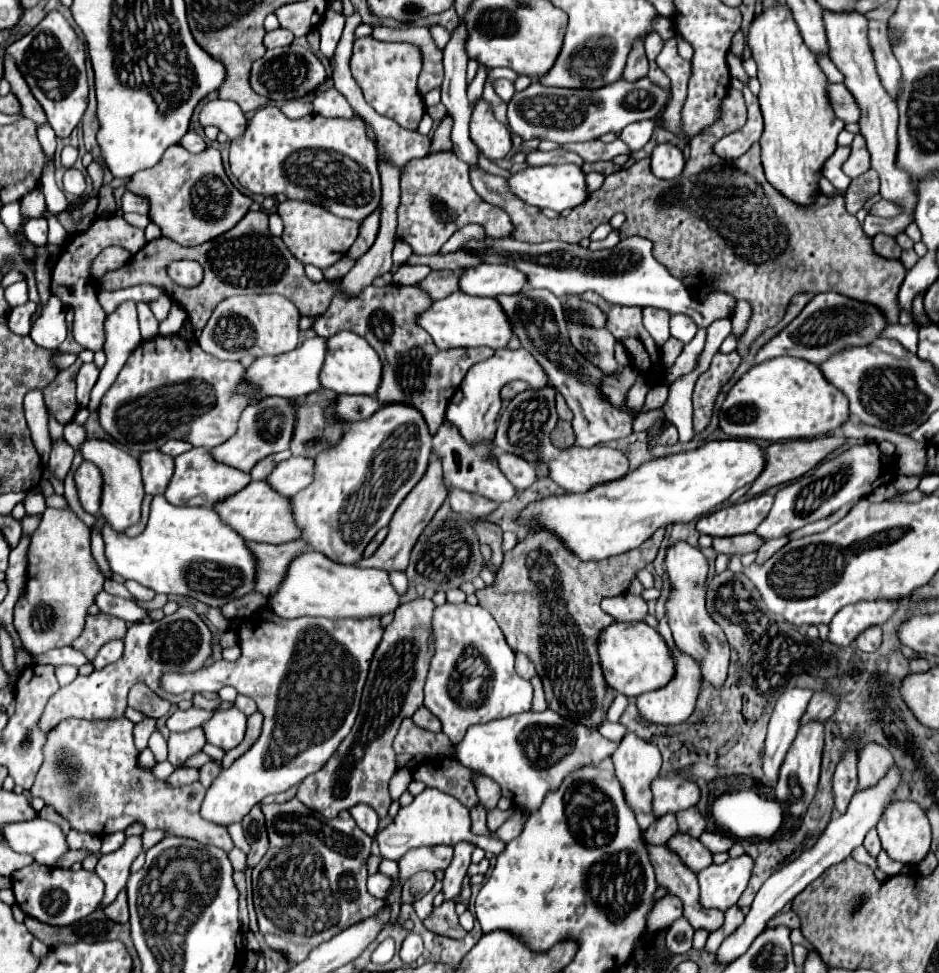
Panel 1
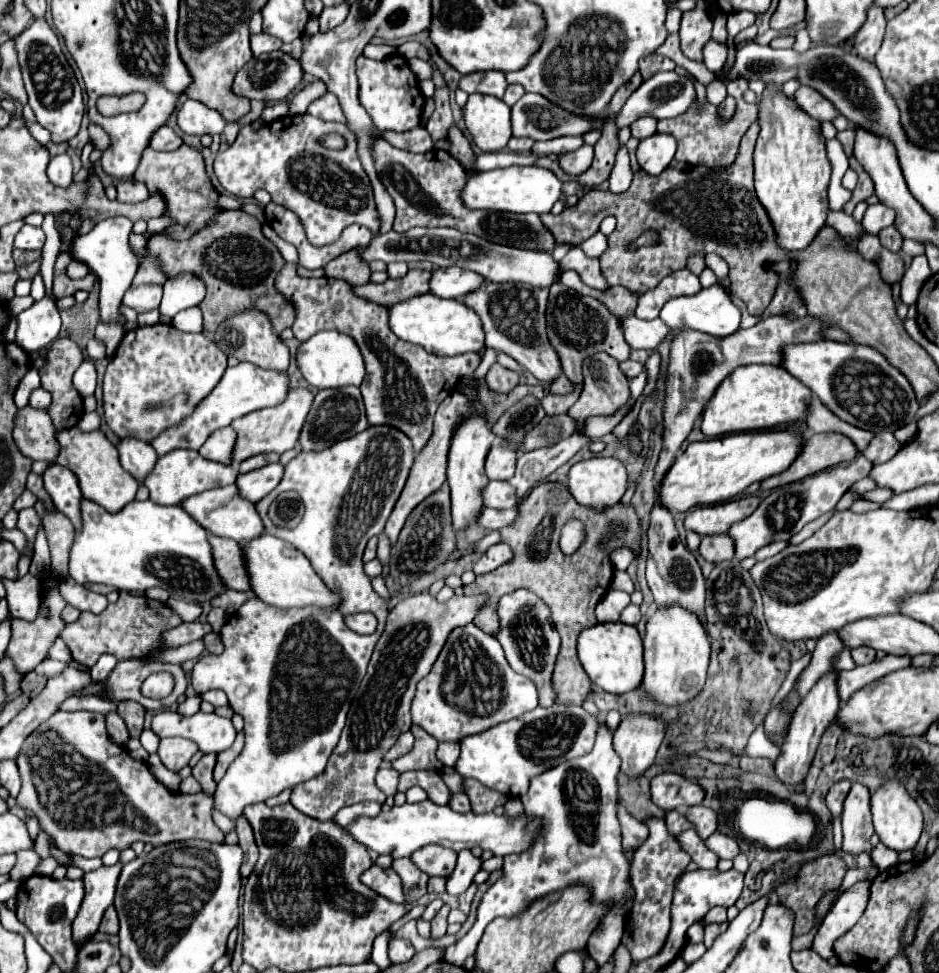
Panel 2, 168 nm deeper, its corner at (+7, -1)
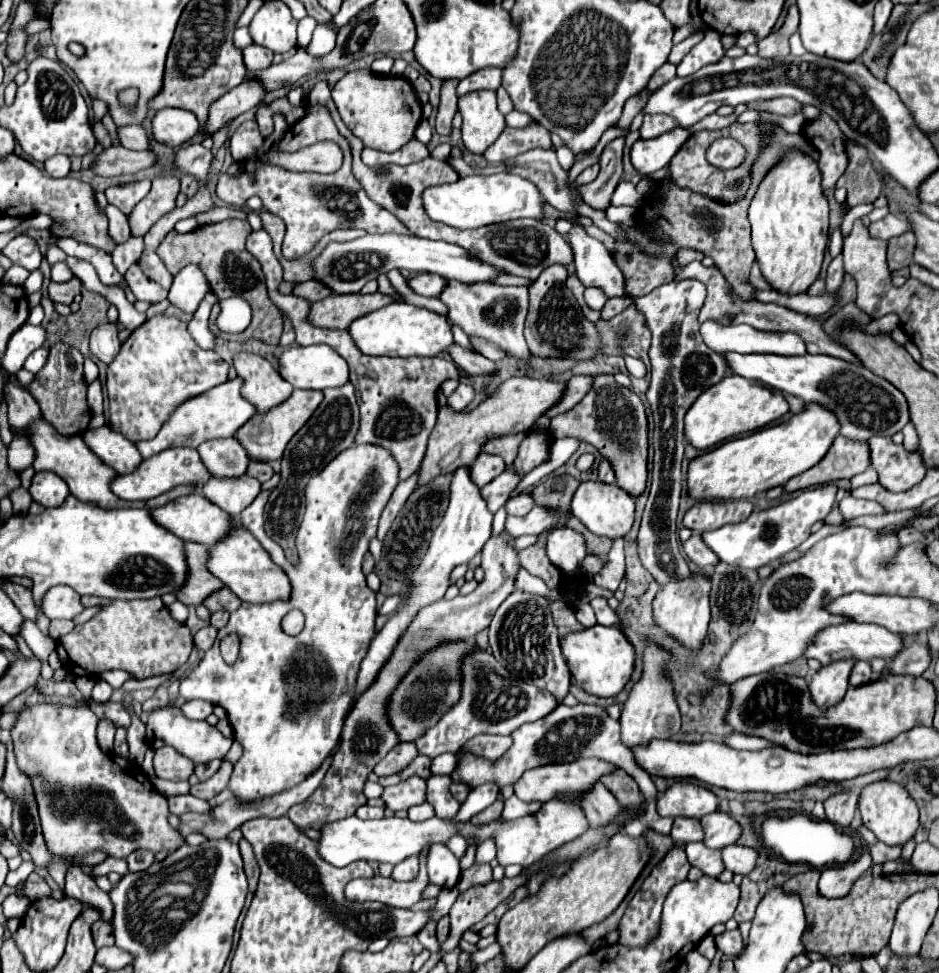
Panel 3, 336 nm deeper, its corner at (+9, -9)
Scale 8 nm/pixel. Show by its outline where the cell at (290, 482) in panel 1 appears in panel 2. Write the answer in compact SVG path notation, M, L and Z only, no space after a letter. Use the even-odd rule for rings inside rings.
M280 462L268 464L264 468L258 468L248 474L240 474L236 480L238 490L242 496L250 502L260 502L264 496L268 496L282 480L284 476L284 466Z

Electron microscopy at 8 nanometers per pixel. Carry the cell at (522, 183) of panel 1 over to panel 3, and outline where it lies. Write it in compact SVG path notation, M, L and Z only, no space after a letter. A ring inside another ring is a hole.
M490 174L490 176L468 176L468 178L458 178L452 184L440 184L426 188L422 192L422 204L424 212L428 214L430 220L460 228L460 230L474 230L482 228L488 224L500 224L516 218L538 218L542 216L542 206L544 198L540 190L514 174Z

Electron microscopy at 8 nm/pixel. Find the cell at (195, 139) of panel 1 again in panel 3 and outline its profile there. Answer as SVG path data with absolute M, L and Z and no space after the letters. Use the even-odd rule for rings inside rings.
M120 126L116 128L116 136L124 148L130 150L148 150L148 136L142 126Z

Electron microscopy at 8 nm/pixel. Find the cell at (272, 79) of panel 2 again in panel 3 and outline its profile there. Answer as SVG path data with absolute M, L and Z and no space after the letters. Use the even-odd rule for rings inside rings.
M242 82L232 92L224 94L222 98L218 98L210 104L208 124L204 124L198 130L198 134L208 134L208 136L216 134L222 126L226 126L236 116L256 108L262 102L262 98L264 98L264 88L260 88L260 84Z

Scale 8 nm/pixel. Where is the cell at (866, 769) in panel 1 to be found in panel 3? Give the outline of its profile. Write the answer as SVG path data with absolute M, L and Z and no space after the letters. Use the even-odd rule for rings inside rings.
M862 842L860 858L856 862L844 864L844 868L824 868L818 890L826 898L844 898L850 894L854 882L872 866L872 858L868 852L868 846Z

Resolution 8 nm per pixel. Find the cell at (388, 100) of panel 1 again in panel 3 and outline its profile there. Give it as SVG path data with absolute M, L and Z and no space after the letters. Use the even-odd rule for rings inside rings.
M354 70L336 82L332 94L348 130L358 136L364 146L374 150L396 152L414 138L414 130L422 120L422 104L404 78L378 76L372 70Z

